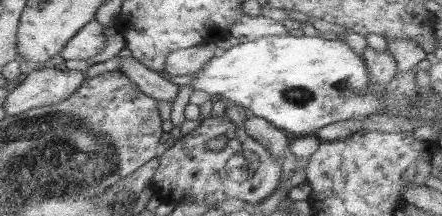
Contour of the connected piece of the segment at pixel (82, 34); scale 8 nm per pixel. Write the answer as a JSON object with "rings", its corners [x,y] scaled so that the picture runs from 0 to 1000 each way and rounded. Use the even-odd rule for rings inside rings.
{"rings":[[[215,88],[195,111],[156,185],[143,218],[138,264],[152,278],[170,278],[174,292],[192,273],[206,273],[238,227],[240,125],[222,106]]]}

